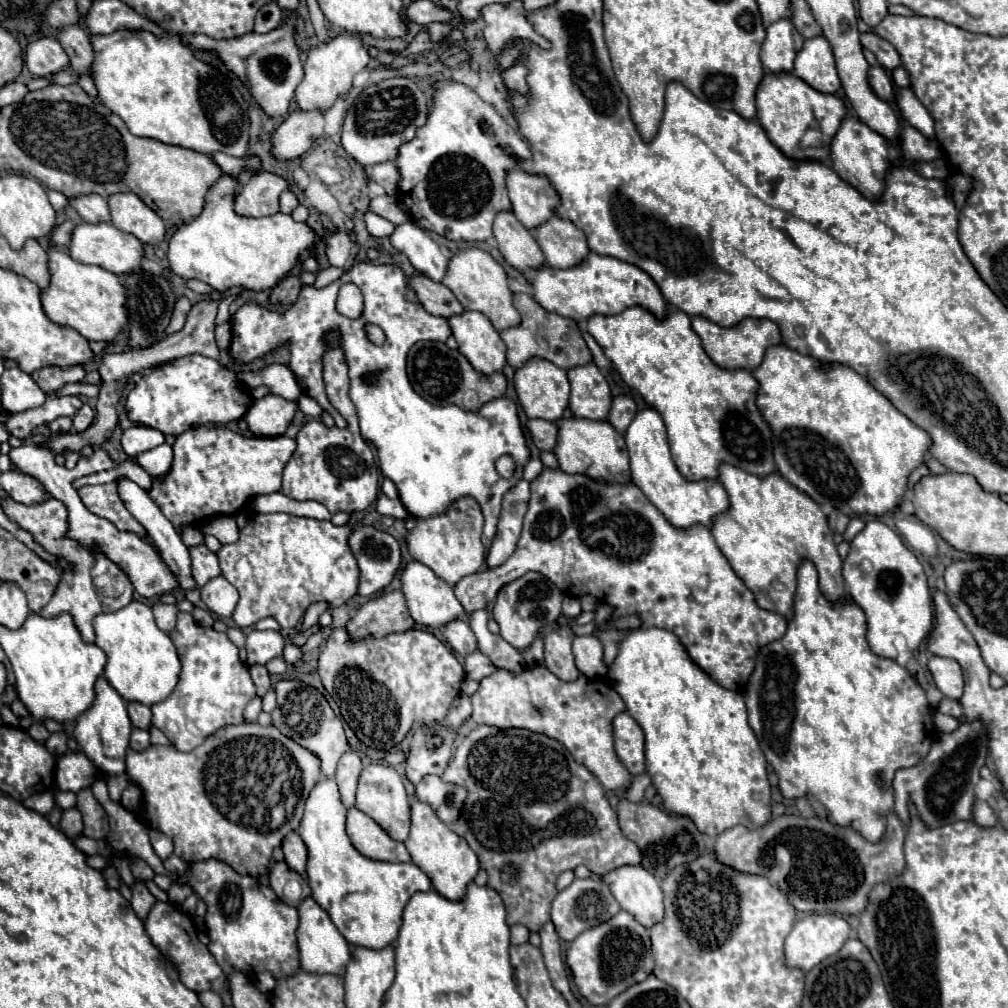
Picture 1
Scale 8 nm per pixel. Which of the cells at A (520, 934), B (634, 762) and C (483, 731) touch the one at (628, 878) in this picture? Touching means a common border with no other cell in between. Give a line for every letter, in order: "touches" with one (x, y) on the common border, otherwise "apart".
A: apart
B: apart
C: touches (618, 868)

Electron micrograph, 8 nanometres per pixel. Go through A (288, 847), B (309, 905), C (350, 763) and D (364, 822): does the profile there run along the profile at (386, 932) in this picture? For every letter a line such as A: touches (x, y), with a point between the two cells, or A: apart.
A: touches (307, 851)
B: touches (331, 921)
C: touches (339, 793)
D: touches (363, 854)

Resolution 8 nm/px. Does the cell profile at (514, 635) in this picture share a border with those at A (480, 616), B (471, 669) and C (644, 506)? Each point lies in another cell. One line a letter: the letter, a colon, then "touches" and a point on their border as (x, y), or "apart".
A: touches (509, 643)
B: apart
C: touches (523, 575)

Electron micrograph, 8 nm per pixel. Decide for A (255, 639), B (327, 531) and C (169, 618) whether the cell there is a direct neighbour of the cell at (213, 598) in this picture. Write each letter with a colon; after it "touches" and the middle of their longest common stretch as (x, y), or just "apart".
A: apart
B: touches (237, 592)
C: apart

